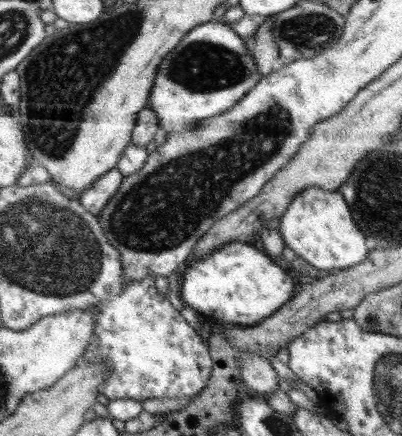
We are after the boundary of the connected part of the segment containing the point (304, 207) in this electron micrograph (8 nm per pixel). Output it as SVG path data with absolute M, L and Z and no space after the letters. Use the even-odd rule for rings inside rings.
M312 186L296 194L275 225L285 247L292 249L312 266L320 270L336 272L354 266L367 257L366 237L354 224L350 208L338 191L326 192Z

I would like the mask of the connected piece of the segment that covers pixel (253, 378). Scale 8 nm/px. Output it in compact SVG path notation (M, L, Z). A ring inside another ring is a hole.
M242 353L239 356L237 363L243 382L246 383L257 394L256 398L260 398L267 402L267 398L270 395L273 395L273 392L279 388L279 376L272 368L269 360L254 353Z

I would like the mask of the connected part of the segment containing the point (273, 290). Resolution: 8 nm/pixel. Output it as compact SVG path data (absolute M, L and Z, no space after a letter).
M230 242L181 270L179 296L201 319L256 325L274 315L295 294L292 277L247 242Z

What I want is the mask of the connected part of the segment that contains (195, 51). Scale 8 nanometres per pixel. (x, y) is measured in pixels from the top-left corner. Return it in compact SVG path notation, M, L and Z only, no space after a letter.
M212 20L191 28L164 56L155 72L147 106L156 113L160 128L168 133L184 132L196 128L204 119L226 112L262 77L239 33L226 22Z

